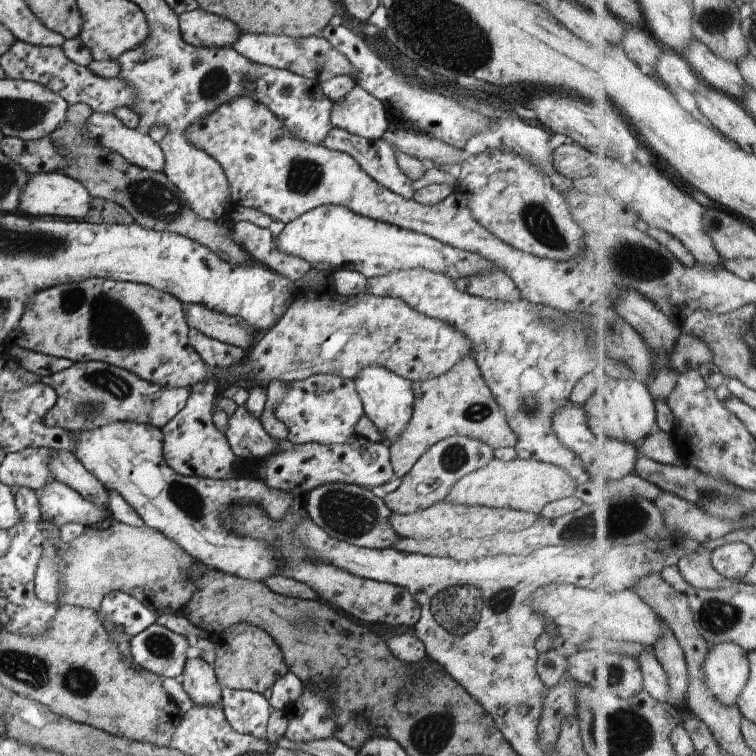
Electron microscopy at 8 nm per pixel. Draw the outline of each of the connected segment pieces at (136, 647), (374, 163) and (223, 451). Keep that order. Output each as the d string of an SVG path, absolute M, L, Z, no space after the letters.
M152 624L130 640L130 653L138 666L160 678L181 679L189 642L160 624Z
M333 127L332 130L328 132L323 146L352 156L352 158L358 162L362 171L365 171L367 176L370 176L370 178L378 182L383 188L398 194L398 196L402 196L402 198L406 198L406 200L413 199L415 194L414 188L412 188L413 181L408 178L408 175L401 171L401 167L397 165L394 148L384 140L360 138L360 136L354 136L350 134L350 132L342 130L342 128Z
M206 380L188 388L190 388L190 398L186 407L161 429L164 436L163 458L166 464L180 476L214 478L214 480L236 478L238 465L243 460L234 455L224 433L220 433L212 422L214 394L218 382Z

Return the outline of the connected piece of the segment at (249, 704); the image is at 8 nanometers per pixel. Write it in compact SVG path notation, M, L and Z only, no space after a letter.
M222 687L222 711L236 733L267 740L268 720L272 712L267 694Z

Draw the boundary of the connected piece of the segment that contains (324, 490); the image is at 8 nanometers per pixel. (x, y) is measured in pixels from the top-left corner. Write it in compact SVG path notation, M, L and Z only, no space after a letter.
M336 483L318 486L309 492L305 508L314 525L338 541L368 549L386 549L394 547L401 538L388 522L393 513L383 500L376 498L371 490L355 484Z

